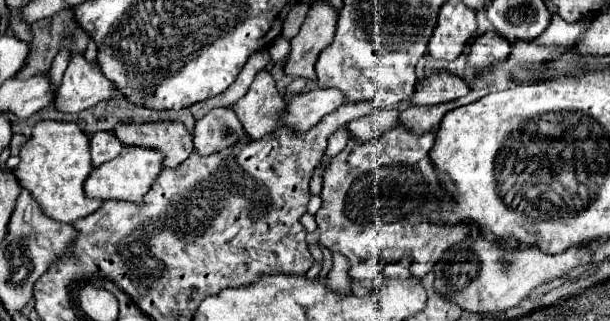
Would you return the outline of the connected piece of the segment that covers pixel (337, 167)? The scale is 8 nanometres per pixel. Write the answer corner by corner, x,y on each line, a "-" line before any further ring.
395,127
381,137
369,143
349,141
347,147
331,161
331,169
327,167
323,175
323,205
317,211
317,243
333,253
341,253
349,261
349,277
359,281
373,281
383,285
383,265
393,261
411,263
411,275
421,279
427,275
433,265
443,257
443,253
463,241
469,233
469,225
433,225
429,223
429,213
433,213
441,205
441,193
437,183
437,173
429,159
429,151
433,147
435,133
415,135
405,127

